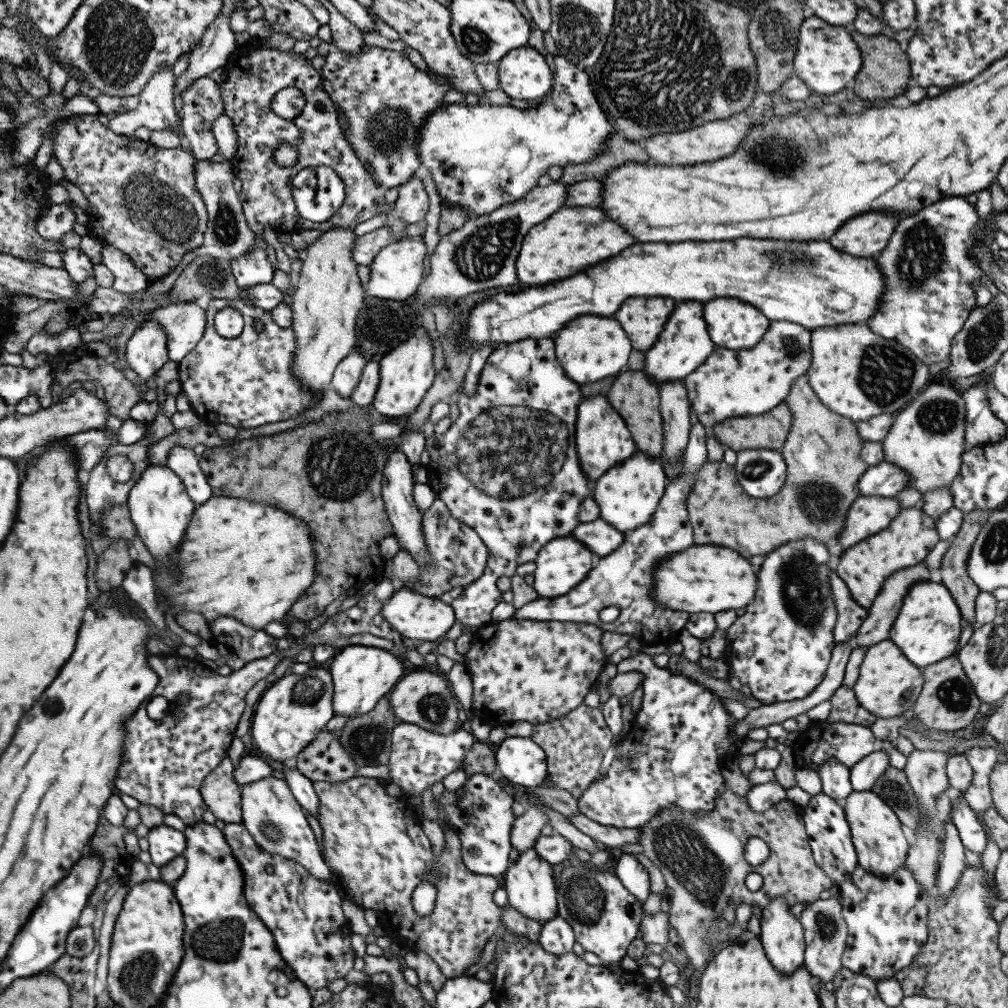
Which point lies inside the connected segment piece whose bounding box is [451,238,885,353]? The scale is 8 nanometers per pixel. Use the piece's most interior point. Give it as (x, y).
(841, 289)

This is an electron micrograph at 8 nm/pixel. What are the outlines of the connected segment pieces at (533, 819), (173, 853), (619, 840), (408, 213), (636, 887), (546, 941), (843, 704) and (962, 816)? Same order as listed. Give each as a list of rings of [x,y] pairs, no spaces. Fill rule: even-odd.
[[[526,806],[521,816],[515,817],[510,831],[510,843],[518,853],[532,848],[539,832],[549,824],[547,815],[538,806]]]
[[[158,825],[149,829],[146,838],[151,864],[157,867],[163,866],[183,854],[186,842],[184,834],[179,830]]]
[[[581,815],[565,817],[565,820],[575,826],[579,832],[589,836],[601,846],[621,847],[624,844],[635,844],[640,839],[639,829],[617,829],[613,826],[601,826]]]
[[[413,174],[399,185],[391,212],[405,224],[413,224],[424,220],[428,206],[427,193],[423,189],[421,179]]]
[[[622,853],[615,863],[613,873],[625,890],[628,890],[629,894],[632,894],[642,905],[649,893],[649,881],[645,867],[632,854]]]
[[[558,915],[541,924],[538,943],[549,954],[565,954],[572,950],[574,934],[571,927]]]
[[[837,688],[830,701],[831,709],[826,719],[829,724],[843,722],[843,724],[871,727],[875,722],[876,717],[857,703],[852,688]]]
[[[950,795],[951,822],[957,830],[962,845],[974,854],[980,855],[985,848],[985,832],[969,808],[964,797]]]

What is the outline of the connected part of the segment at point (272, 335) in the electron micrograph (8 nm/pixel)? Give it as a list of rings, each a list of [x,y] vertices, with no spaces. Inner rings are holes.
[[[214,298],[204,310],[204,331],[197,345],[176,363],[180,390],[187,396],[191,410],[199,421],[213,424],[230,424],[237,430],[255,428],[269,422],[281,422],[313,408],[316,399],[292,373],[295,338],[290,326],[277,326],[270,311],[245,305],[241,298]],[[225,307],[238,310],[243,317],[241,334],[236,338],[222,338],[214,329],[214,314]],[[260,320],[262,329],[256,332],[253,322]]]

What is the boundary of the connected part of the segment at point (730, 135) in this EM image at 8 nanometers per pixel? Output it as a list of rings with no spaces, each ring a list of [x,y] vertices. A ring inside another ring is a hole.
[[[733,116],[725,120],[715,120],[707,122],[699,128],[685,130],[681,134],[663,134],[663,136],[653,136],[645,142],[645,152],[649,158],[653,158],[657,164],[671,165],[693,165],[703,162],[713,162],[717,158],[725,158],[739,146],[745,138],[745,132],[750,130],[750,126],[737,122]]]

